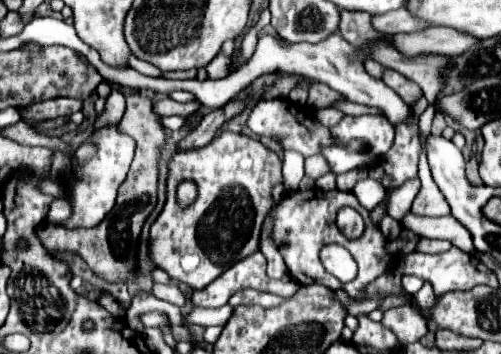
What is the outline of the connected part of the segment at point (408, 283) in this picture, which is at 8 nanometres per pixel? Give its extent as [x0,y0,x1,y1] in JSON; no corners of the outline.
[402,276,424,294]

